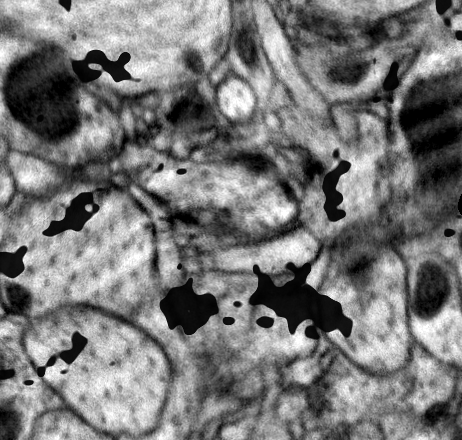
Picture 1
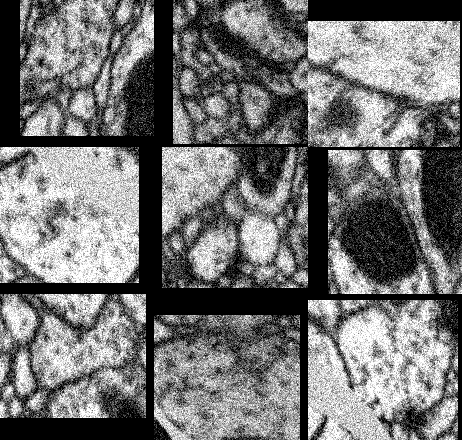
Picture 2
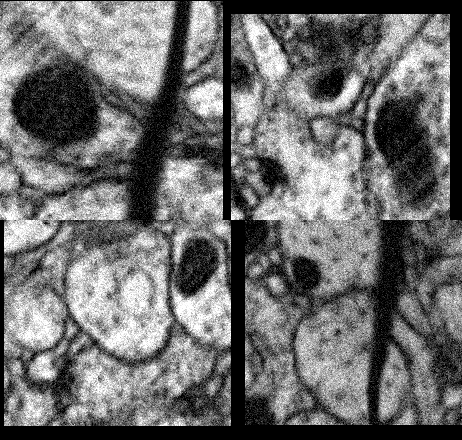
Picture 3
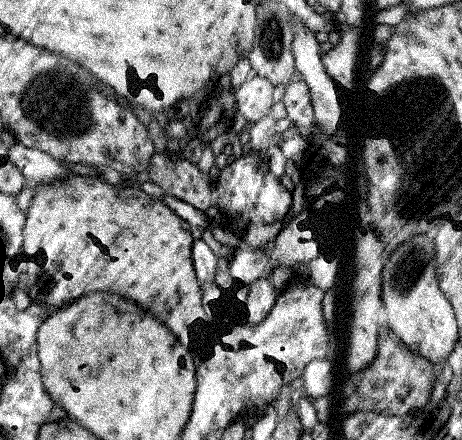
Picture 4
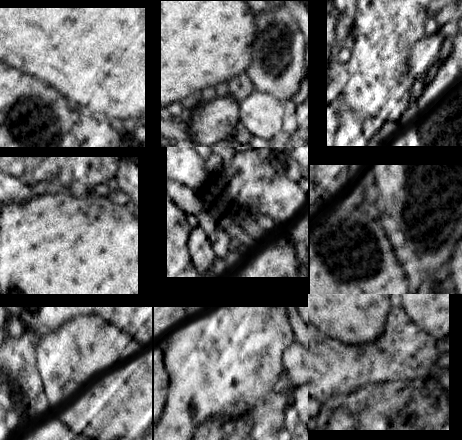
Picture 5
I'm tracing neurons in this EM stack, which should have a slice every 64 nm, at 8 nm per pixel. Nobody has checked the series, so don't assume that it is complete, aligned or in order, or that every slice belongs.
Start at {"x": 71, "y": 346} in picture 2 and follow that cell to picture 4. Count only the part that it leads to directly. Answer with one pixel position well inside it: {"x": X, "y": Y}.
{"x": 403, "y": 383}

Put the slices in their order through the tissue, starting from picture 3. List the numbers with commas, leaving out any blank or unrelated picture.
3, 1, 4, 5, 2

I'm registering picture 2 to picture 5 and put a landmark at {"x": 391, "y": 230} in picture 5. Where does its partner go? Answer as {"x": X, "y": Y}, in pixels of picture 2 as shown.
{"x": 413, "y": 213}

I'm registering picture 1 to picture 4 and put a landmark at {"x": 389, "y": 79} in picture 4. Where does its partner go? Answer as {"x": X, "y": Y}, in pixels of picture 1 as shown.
{"x": 418, "y": 77}

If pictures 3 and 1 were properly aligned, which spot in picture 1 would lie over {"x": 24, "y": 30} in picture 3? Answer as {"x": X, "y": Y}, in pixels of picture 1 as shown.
{"x": 10, "y": 14}

